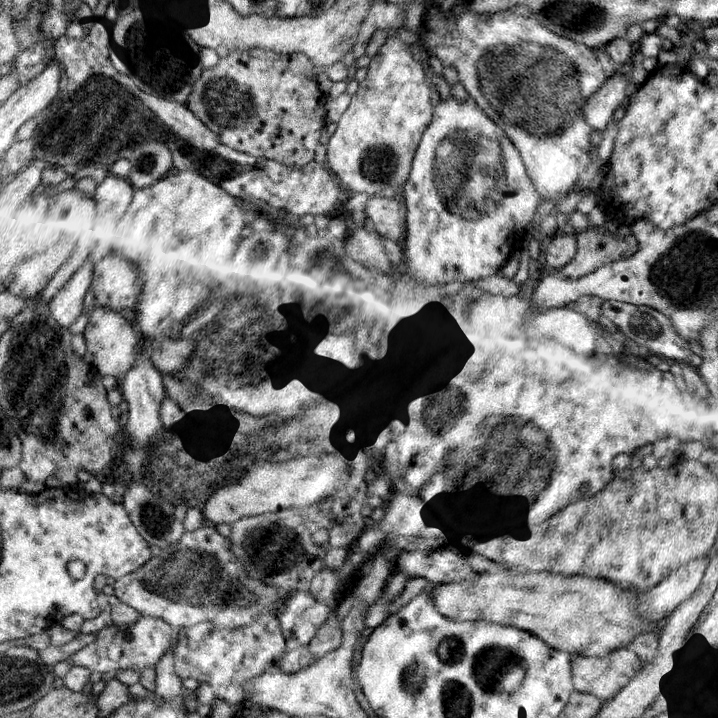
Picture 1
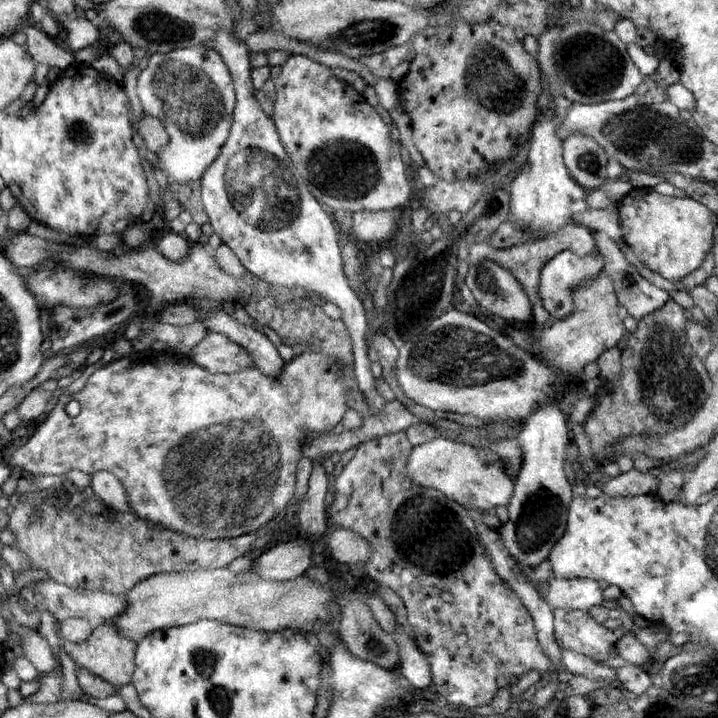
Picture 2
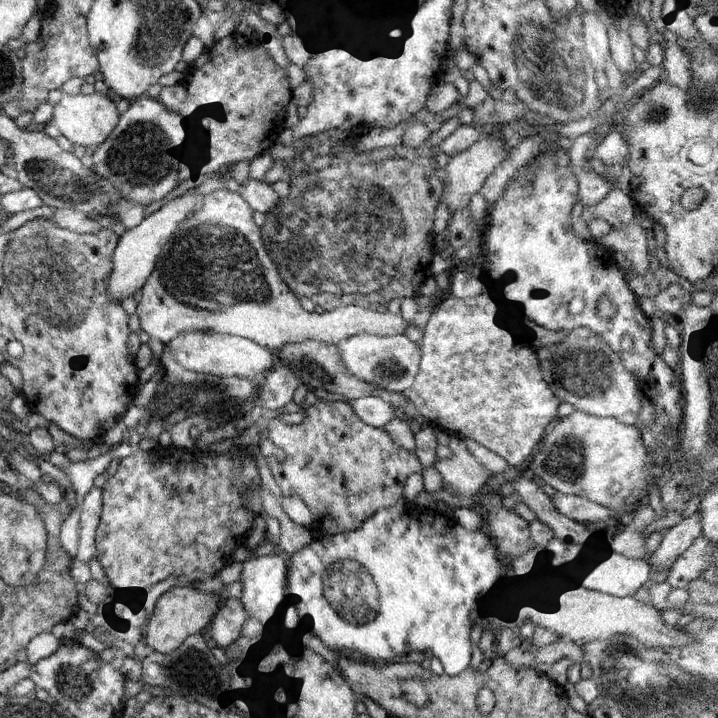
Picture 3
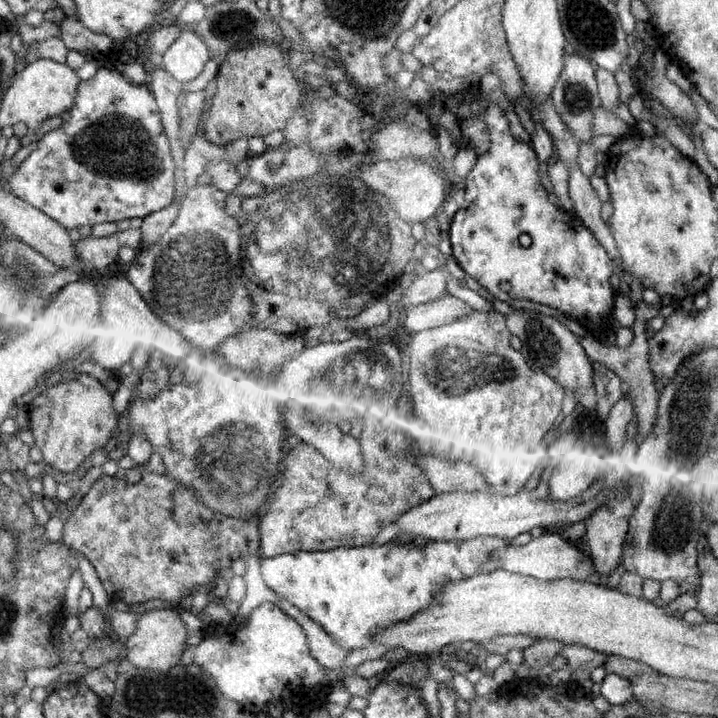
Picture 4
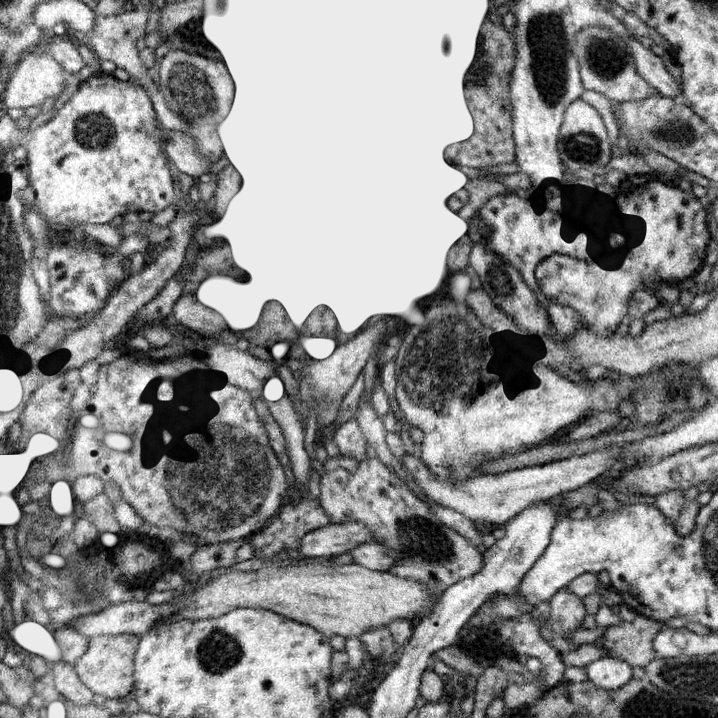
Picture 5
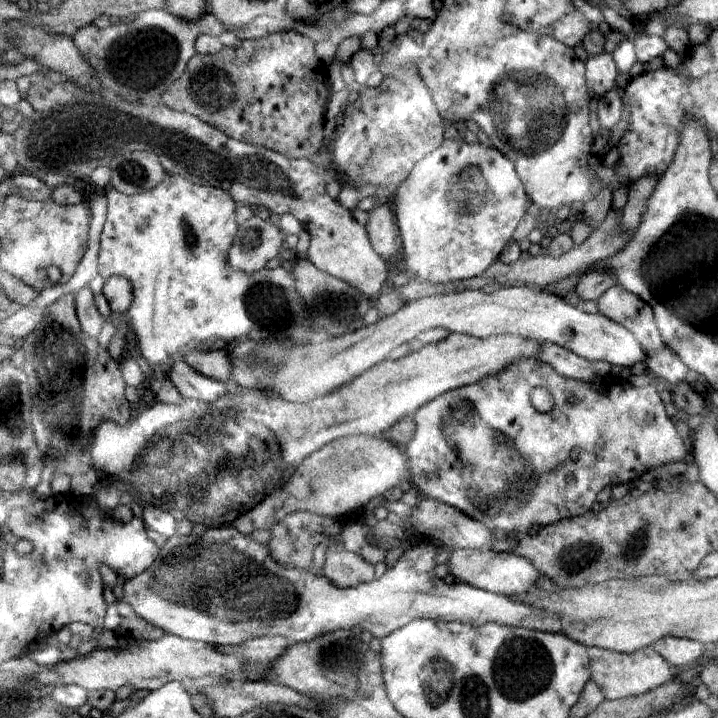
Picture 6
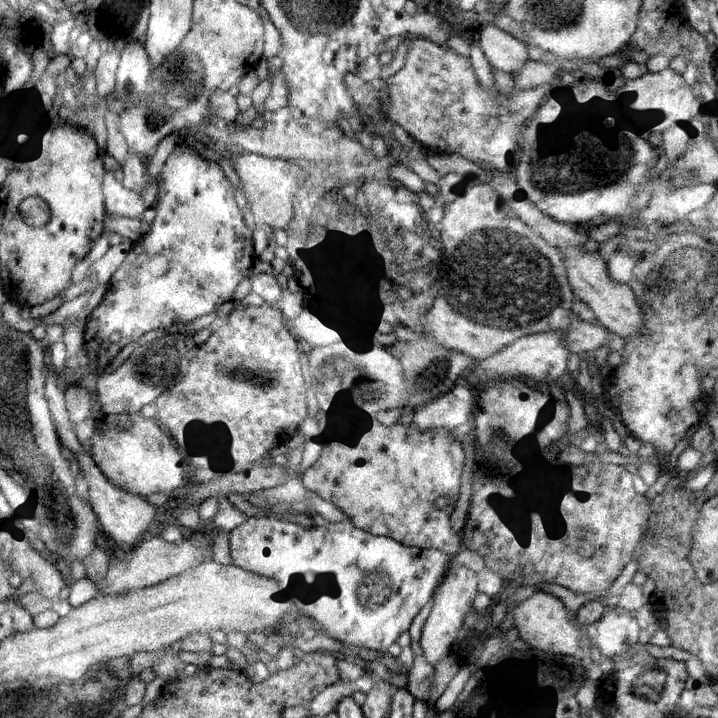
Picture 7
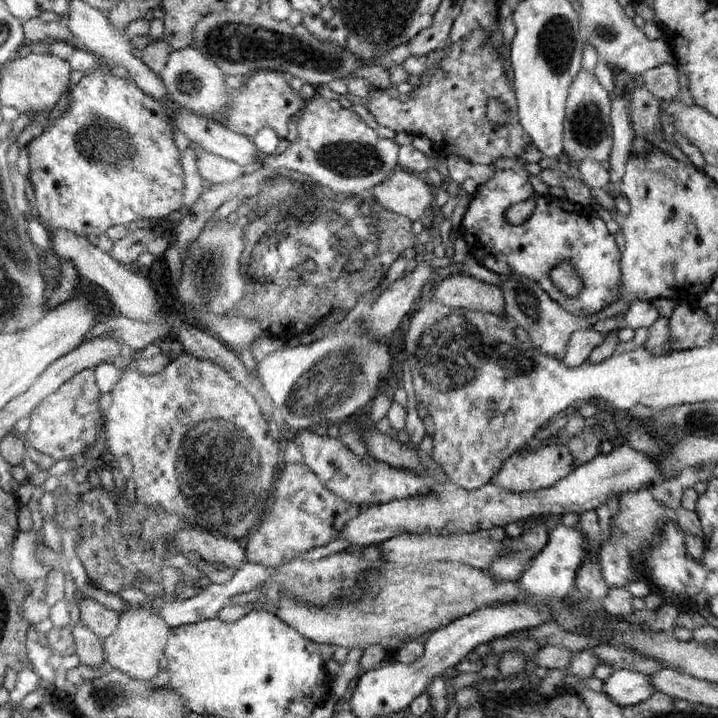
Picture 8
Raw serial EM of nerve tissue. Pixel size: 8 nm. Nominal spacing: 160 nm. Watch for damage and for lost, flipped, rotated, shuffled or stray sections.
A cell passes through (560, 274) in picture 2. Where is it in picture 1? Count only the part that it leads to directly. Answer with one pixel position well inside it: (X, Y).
(117, 285)

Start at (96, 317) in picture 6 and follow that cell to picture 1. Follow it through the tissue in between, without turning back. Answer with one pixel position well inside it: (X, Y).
(65, 305)

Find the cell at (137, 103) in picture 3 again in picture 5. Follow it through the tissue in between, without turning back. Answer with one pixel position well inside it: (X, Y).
(101, 155)

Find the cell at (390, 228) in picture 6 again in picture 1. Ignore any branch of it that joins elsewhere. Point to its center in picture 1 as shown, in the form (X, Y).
(384, 213)

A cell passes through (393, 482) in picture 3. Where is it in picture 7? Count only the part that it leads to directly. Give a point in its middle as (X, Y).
(392, 482)

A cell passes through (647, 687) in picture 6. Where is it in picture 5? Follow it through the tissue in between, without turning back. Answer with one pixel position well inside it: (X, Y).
(108, 666)

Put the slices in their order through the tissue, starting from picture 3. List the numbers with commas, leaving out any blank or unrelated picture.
3, 7, 4, 8, 5, 2, 1, 6

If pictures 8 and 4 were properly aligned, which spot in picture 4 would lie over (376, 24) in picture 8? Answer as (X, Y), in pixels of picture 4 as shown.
(362, 7)

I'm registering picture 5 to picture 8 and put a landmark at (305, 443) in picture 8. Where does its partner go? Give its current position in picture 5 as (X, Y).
(306, 449)

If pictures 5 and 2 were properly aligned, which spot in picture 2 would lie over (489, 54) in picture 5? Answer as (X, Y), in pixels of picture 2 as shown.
(506, 64)

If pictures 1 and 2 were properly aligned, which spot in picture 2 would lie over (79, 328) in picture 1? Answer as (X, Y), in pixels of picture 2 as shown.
(616, 321)

